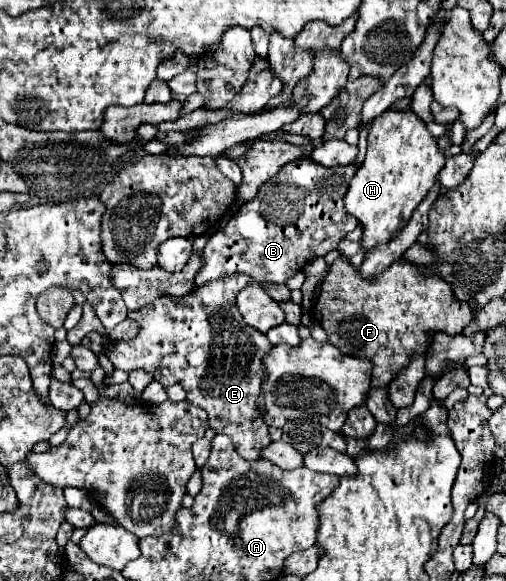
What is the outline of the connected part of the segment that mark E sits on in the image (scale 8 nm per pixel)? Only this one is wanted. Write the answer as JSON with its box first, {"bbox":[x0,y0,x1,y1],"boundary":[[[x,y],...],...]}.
{"bbox":[105,274,273,460],"boundary":[[[235,274],[227,278],[213,280],[209,284],[203,284],[199,290],[193,290],[183,298],[183,304],[173,304],[173,298],[161,296],[153,304],[143,306],[141,310],[129,312],[129,318],[133,318],[139,324],[139,334],[131,340],[117,340],[109,342],[105,346],[105,354],[113,362],[115,368],[133,372],[133,370],[145,370],[153,376],[153,380],[161,382],[163,386],[173,386],[175,382],[181,384],[187,392],[187,400],[199,408],[203,408],[209,416],[209,426],[215,432],[221,432],[231,438],[235,444],[235,450],[245,460],[257,460],[261,458],[261,450],[271,442],[267,424],[261,418],[257,396],[261,388],[261,376],[263,376],[263,364],[261,358],[269,354],[273,344],[267,340],[265,334],[251,328],[239,314],[235,306],[235,296],[251,282],[245,274]]]}

